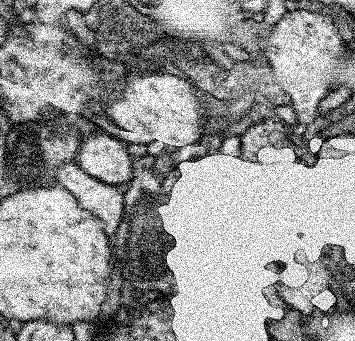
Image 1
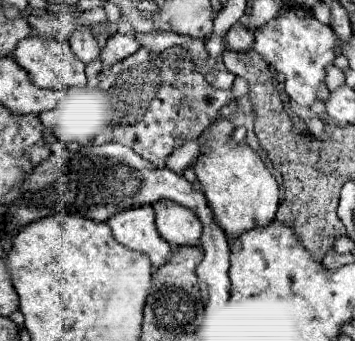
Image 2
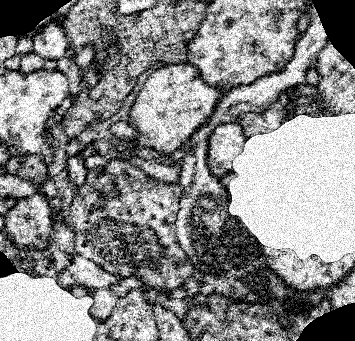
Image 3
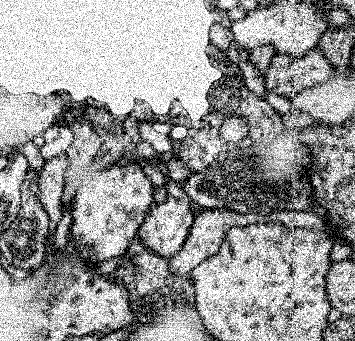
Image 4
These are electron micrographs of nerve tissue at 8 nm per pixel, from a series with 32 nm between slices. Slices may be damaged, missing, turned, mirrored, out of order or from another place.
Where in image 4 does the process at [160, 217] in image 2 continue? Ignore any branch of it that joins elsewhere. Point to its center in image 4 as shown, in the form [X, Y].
[164, 229]

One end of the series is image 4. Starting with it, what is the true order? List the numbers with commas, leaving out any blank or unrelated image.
4, 1, 3, 2

